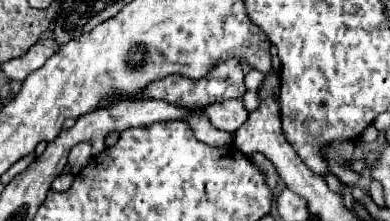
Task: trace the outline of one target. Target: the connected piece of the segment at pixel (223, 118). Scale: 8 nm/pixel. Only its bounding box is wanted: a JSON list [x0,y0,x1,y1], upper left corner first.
[193,98,249,132]

